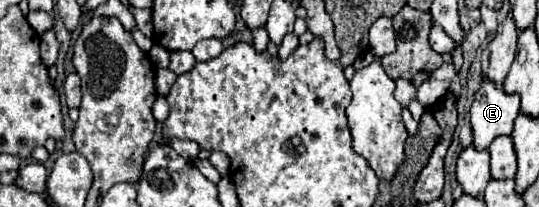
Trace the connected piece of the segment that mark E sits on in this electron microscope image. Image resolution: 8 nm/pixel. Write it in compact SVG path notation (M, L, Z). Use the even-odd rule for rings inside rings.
M484 80L470 108L472 146L476 150L486 150L496 136L510 136L516 114L520 114L520 98Z

